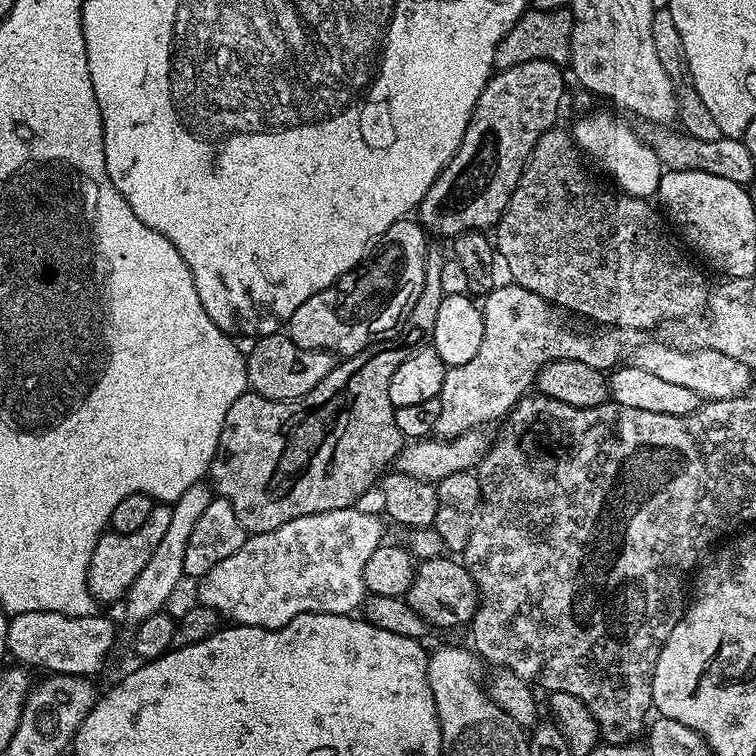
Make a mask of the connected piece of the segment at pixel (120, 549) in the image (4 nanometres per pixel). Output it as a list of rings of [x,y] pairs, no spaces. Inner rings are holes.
[[[160,502],[155,505],[146,518],[145,524],[138,530],[130,534],[121,532],[105,531],[102,542],[94,546],[94,554],[90,558],[88,567],[88,589],[90,594],[101,605],[112,604],[123,601],[124,595],[130,590],[134,578],[142,574],[142,566],[150,562],[150,554],[158,550],[158,542],[162,542],[162,537],[166,534],[166,529],[170,526],[171,507],[167,503]]]

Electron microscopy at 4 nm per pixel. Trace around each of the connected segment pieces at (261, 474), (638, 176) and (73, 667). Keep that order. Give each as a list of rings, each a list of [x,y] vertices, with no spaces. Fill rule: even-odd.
[[[436,246],[429,247],[428,255],[424,257],[424,284],[399,329],[400,340],[381,338],[358,354],[341,359],[330,374],[326,374],[326,378],[322,378],[322,382],[302,398],[271,400],[249,390],[240,395],[234,406],[230,406],[218,450],[208,467],[208,476],[213,493],[226,498],[230,506],[234,506],[245,533],[278,530],[278,526],[294,522],[294,518],[353,507],[371,488],[373,491],[385,471],[383,468],[395,461],[406,441],[398,430],[396,409],[390,402],[390,378],[394,378],[394,370],[398,370],[410,354],[429,347],[438,309],[445,296],[442,290],[445,259],[445,253],[440,253]]]
[[[612,112],[586,113],[573,128],[570,128],[572,139],[576,141],[577,148],[589,161],[592,159],[606,175],[612,176],[613,182],[617,184],[615,187],[623,195],[641,198],[655,197],[662,171],[658,154],[654,154],[654,150],[645,142],[639,131],[636,133],[623,120],[625,119],[623,115]]]
[[[18,612],[9,619],[6,642],[8,643],[7,655],[13,656],[13,661],[24,666],[33,666],[40,663],[48,668],[49,673],[61,676],[87,676],[95,677],[95,672],[108,660],[112,647],[116,644],[116,628],[101,614],[91,616],[67,616],[57,612]]]

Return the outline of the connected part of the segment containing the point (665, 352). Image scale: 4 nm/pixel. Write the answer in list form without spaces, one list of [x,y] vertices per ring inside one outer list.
[[[652,340],[641,350],[638,364],[665,382],[674,382],[677,386],[686,386],[686,390],[694,390],[694,394],[698,394],[704,402],[729,400],[747,392],[754,384],[753,369],[738,362],[738,358],[730,358],[730,354],[722,354],[707,346],[696,348],[693,352],[683,352],[680,348],[671,348],[668,344]]]

